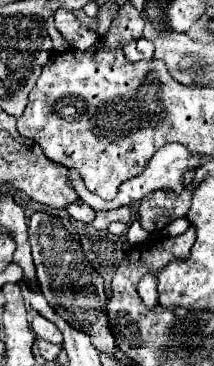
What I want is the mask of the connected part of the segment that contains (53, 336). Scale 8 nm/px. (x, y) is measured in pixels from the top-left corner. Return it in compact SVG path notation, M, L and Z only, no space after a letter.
M35 316L33 318L33 322L31 322L31 330L39 336L39 338L43 338L43 340L49 340L51 344L61 344L63 342L63 336L61 336L61 332L59 332L59 328L53 324L53 322L49 322L49 320L45 320L43 316Z

